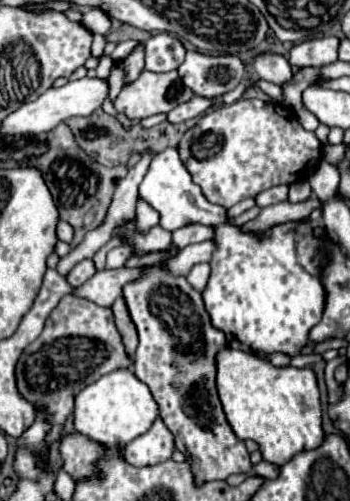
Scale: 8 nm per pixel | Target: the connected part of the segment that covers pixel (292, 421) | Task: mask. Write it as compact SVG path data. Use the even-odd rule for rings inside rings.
M232 347L218 353L216 369L216 389L234 435L242 441L256 441L264 461L282 465L298 451L314 449L322 443L320 391L312 369L278 369L256 355Z

